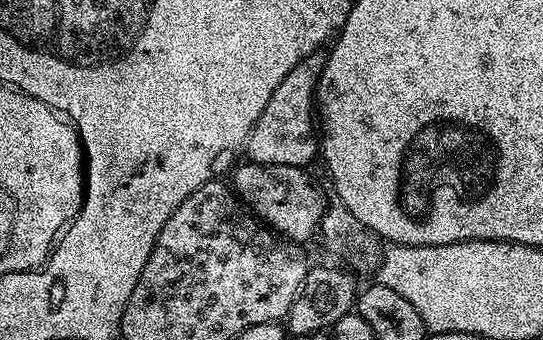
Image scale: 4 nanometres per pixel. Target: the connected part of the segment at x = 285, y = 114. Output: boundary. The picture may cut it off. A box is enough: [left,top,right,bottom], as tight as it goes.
[246,53,325,168]

